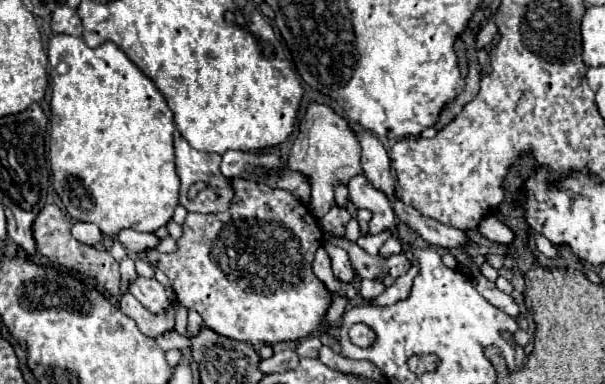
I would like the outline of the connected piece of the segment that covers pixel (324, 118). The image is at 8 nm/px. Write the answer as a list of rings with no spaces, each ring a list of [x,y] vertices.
[[[309,102],[305,116],[299,124],[299,134],[293,142],[289,154],[289,168],[299,170],[311,178],[311,212],[315,218],[323,218],[333,204],[333,188],[335,184],[347,184],[349,178],[361,172],[361,146],[357,142],[355,132],[349,128],[349,122],[339,116],[331,106]]]

